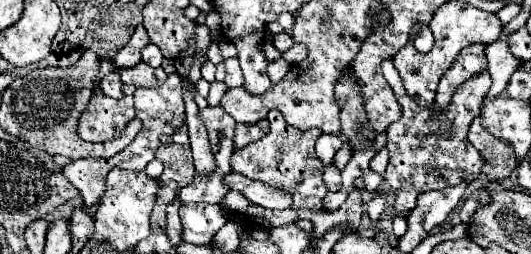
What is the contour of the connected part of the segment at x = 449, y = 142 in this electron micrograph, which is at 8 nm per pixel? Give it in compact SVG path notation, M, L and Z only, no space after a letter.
M392 59L384 61L382 75L386 77L388 85L392 87L400 107L402 107L402 119L396 125L388 127L388 143L386 149L390 153L388 169L386 169L386 183L396 193L394 201L394 213L408 217L408 213L416 207L416 197L424 191L432 189L444 189L448 185L458 185L462 177L466 175L478 175L482 167L480 153L468 141L468 127L472 119L480 113L480 101L486 95L486 91L492 85L490 73L484 71L468 81L464 81L452 95L452 101L444 109L436 109L436 105L420 107L416 105L408 93L404 91L400 77L396 73L396 67L392 65Z

